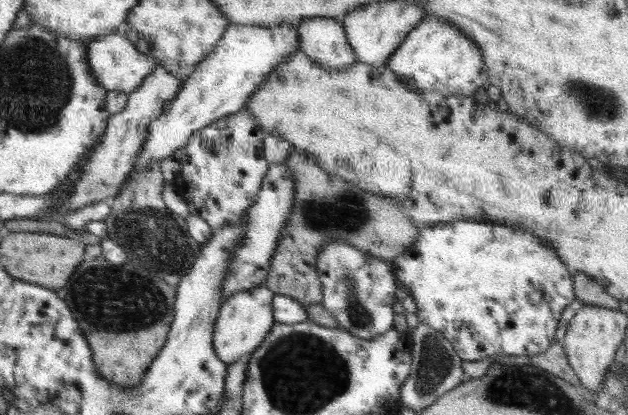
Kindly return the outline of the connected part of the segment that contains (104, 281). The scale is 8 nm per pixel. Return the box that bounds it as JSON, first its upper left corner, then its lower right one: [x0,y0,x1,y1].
[65,160,201,388]

